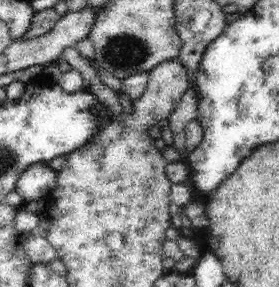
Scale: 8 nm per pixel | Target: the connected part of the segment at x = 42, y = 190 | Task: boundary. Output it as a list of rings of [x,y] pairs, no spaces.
[[[33,164],[21,172],[17,180],[16,191],[19,196],[29,202],[38,198],[48,198],[57,184],[58,172],[52,170],[48,164]]]

